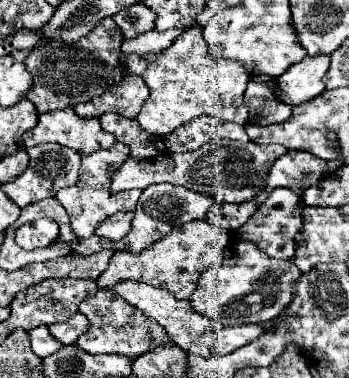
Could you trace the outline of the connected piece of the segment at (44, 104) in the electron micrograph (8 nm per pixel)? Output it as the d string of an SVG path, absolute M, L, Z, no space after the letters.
M106 17L76 43L52 41L38 45L38 49L32 49L24 59L24 65L34 79L34 87L30 89L26 99L36 105L38 113L48 113L100 97L102 93L106 93L106 89L112 89L124 77L124 65L120 61L122 41L122 31L118 29L118 25L114 25L112 17Z

